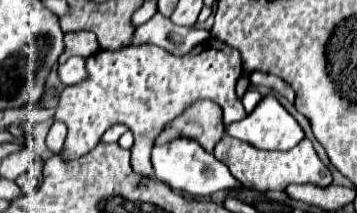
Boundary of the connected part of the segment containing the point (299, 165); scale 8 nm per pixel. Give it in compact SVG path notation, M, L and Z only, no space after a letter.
M224 135L220 139L220 143L216 145L214 149L214 155L216 159L220 159L228 169L230 173L246 187L246 189L252 189L252 191L260 191L260 193L266 193L266 191L284 191L290 183L312 183L312 185L320 185L320 187L326 187L332 179L328 167L318 159L310 139L304 139L300 141L300 145L296 145L294 149L286 151L286 153L280 153L280 151L260 151L244 141L238 141L230 135Z

